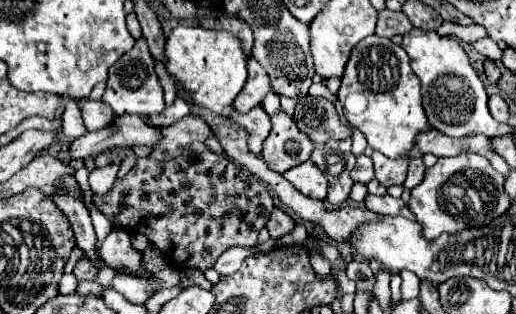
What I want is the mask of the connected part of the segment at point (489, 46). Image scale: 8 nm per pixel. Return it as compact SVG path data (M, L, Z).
M480 38L480 40L476 40L476 42L472 42L472 46L480 52L480 54L484 54L486 58L490 58L490 60L500 60L500 48L498 48L498 44L492 40L492 38Z

